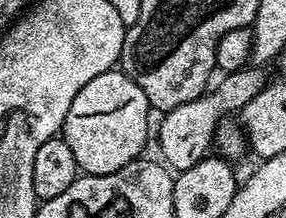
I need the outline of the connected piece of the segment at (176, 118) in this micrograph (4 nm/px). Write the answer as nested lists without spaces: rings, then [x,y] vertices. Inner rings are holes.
[[[247,71],[228,73],[222,78],[219,86],[216,84],[206,95],[183,103],[181,107],[173,107],[162,114],[163,122],[159,125],[159,149],[163,152],[162,160],[172,170],[182,171],[193,167],[197,162],[208,156],[213,145],[213,121],[211,113],[231,115],[234,111],[242,111],[245,103],[249,103],[253,92],[251,77]],[[215,89],[215,90],[214,90]],[[175,168],[175,169],[174,169]]]

